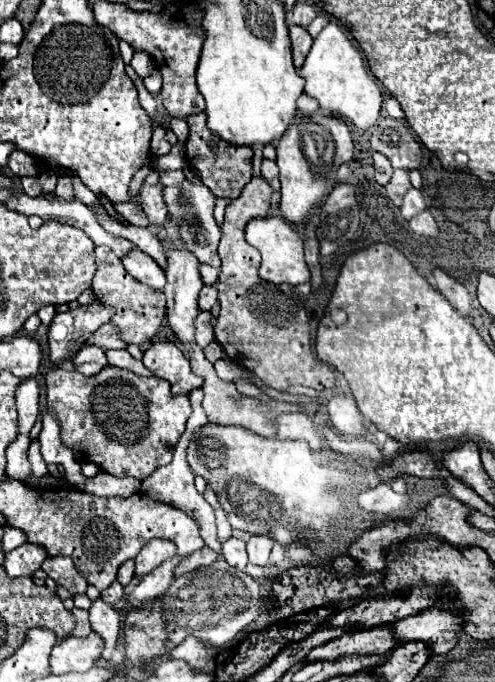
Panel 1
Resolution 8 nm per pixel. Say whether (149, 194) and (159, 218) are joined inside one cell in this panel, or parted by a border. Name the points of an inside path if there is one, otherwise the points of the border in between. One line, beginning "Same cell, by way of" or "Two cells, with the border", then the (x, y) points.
Same cell, by way of (151, 206)

